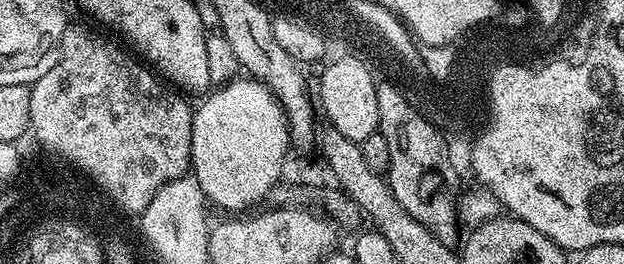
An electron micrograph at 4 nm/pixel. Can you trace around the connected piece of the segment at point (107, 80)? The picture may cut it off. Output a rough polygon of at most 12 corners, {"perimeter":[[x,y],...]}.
{"perimeter":[[67,28],[29,129],[140,215],[192,168],[193,109]]}

